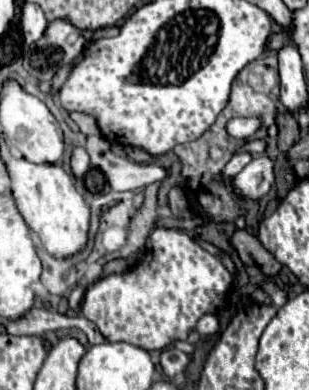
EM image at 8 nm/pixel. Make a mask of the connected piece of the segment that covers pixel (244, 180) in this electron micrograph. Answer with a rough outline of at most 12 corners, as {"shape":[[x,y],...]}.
{"shape":[[254,158],[232,178],[234,194],[260,200],[274,184],[272,160]]}

